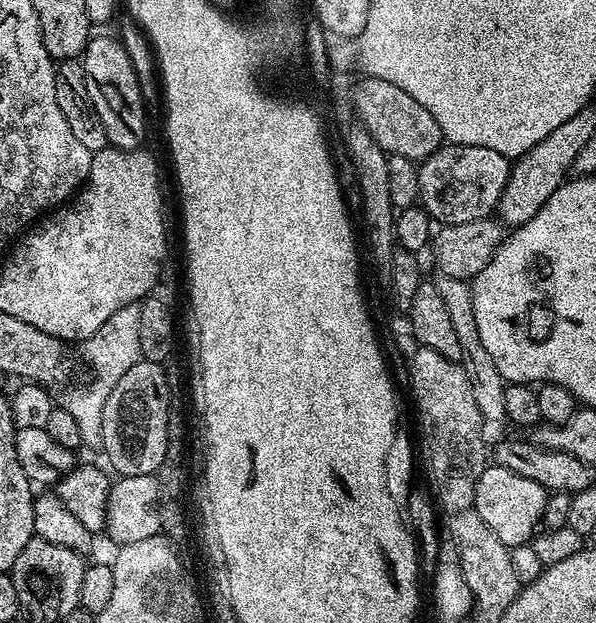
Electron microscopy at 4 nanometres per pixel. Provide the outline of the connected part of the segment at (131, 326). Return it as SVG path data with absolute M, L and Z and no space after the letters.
M139 303L122 306L122 310L110 314L110 318L106 318L106 322L102 322L102 327L89 340L83 341L84 356L92 363L92 368L96 371L96 381L86 385L85 388L74 389L69 394L68 400L63 401L62 406L66 410L70 410L74 422L78 422L78 430L82 430L85 445L100 444L102 410L106 406L106 398L110 394L110 390L114 390L118 378L122 378L122 374L126 374L126 370L130 370L130 366L134 366L142 359L138 342L139 313Z

